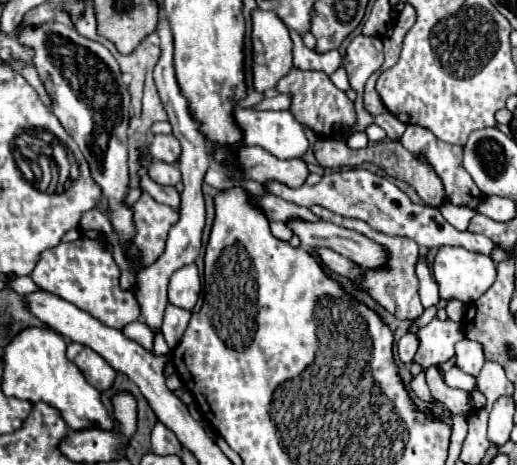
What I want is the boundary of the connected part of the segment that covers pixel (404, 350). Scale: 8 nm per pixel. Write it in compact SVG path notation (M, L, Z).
M404 334L400 340L398 340L398 358L402 364L410 364L414 354L418 350L418 338L416 334Z

